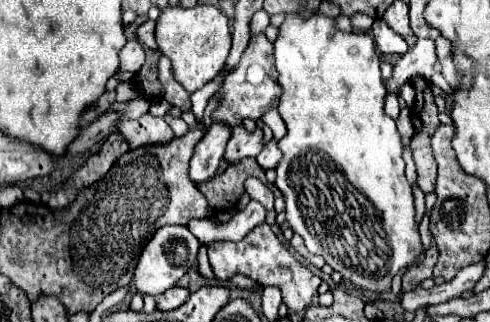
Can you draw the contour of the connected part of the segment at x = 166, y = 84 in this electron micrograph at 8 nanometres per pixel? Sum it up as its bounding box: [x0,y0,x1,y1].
[159,56,191,110]

